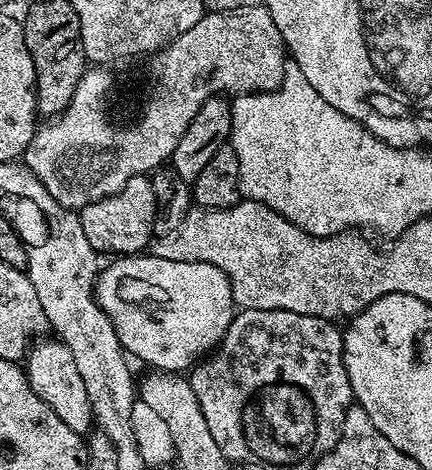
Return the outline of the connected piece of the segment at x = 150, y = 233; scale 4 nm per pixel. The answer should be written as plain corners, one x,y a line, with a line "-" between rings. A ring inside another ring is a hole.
148,176
132,177
115,195
99,199
86,209
80,210
83,223
83,235
87,235
87,243
97,250
98,254
137,255
150,248
155,234
153,224
157,214
157,196
153,190
153,182

